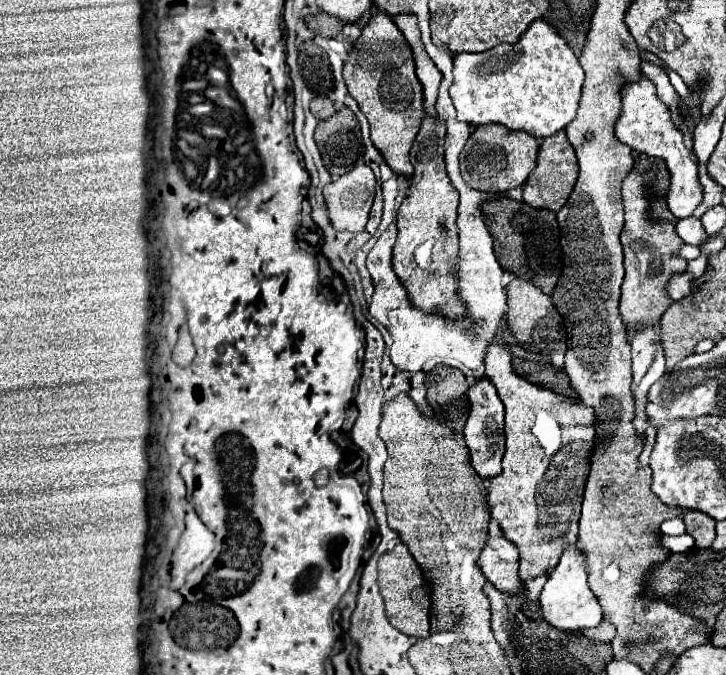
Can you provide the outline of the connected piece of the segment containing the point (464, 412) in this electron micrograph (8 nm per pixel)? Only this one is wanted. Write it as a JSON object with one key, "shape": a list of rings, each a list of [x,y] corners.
{"shape":[[[435,366],[427,374],[425,384],[427,402],[431,404],[435,418],[461,434],[469,416],[469,384],[463,372],[451,366]]]}

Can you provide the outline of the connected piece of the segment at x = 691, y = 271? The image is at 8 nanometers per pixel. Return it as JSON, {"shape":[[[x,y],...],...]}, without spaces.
{"shape":[[[701,254],[699,258],[695,258],[695,260],[691,260],[687,264],[687,274],[691,276],[691,280],[695,280],[695,278],[699,278],[705,272],[705,268],[707,268],[707,258]]]}

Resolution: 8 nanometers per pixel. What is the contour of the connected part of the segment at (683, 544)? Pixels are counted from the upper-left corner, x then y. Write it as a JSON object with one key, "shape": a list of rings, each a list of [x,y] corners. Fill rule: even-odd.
{"shape":[[[683,534],[683,536],[663,536],[661,544],[665,548],[669,548],[671,552],[687,552],[689,548],[695,546],[695,540],[689,534]]]}

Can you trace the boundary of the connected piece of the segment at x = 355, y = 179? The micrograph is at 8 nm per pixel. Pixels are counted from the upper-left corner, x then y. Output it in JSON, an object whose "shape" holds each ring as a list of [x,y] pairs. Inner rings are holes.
{"shape":[[[367,164],[355,166],[323,188],[329,220],[337,230],[361,232],[375,198],[375,176]]]}

